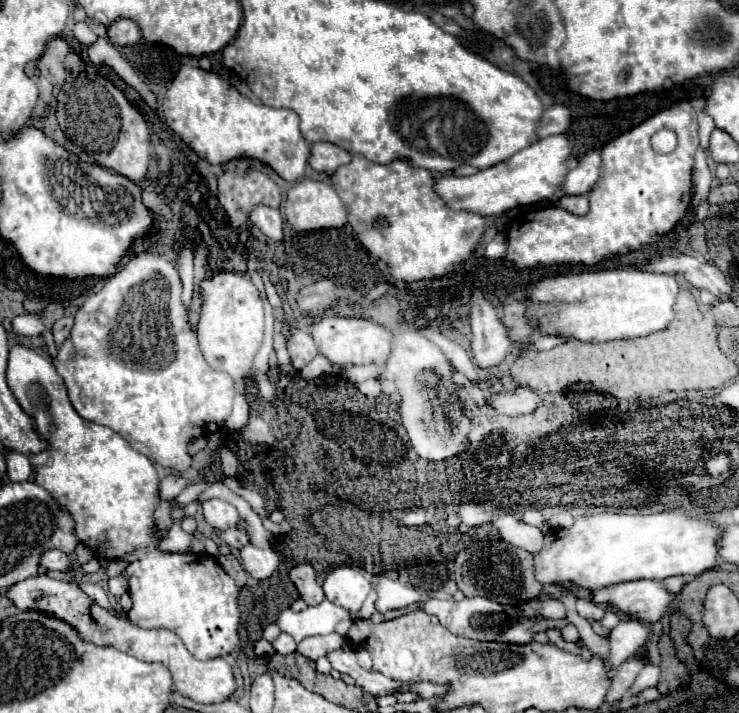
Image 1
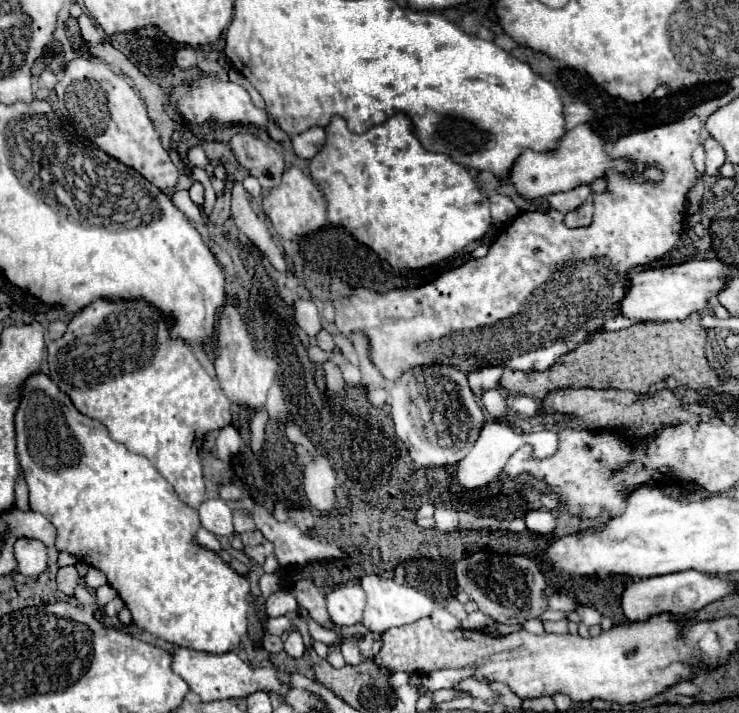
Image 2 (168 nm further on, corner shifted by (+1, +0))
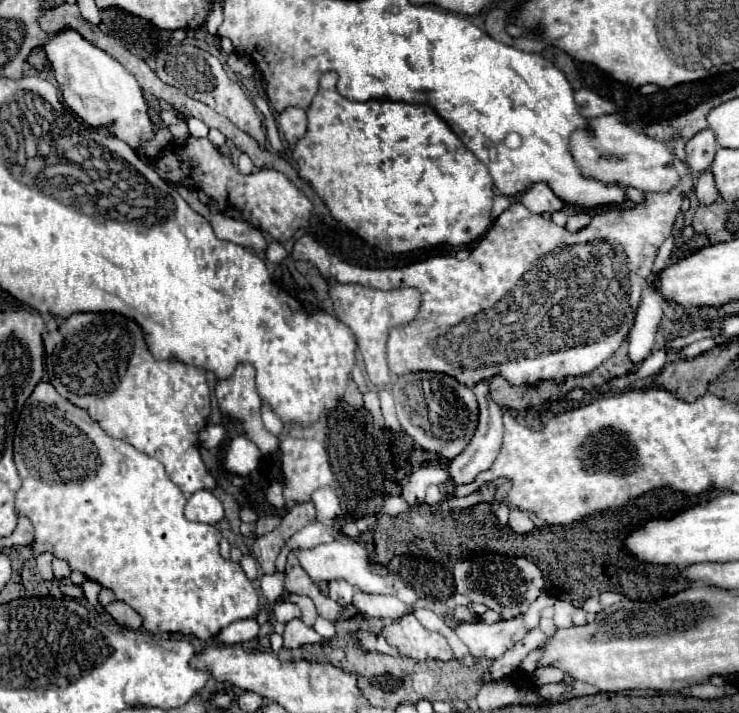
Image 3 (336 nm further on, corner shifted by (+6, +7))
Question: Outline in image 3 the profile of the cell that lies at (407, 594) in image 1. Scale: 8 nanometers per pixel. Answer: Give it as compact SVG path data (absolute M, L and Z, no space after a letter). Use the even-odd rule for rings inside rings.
M332 541L332 543L324 543L324 545L318 545L318 547L312 547L312 549L294 549L292 553L298 557L300 565L304 567L304 571L314 579L314 581L320 581L320 579L344 579L348 581L350 585L354 585L356 589L360 589L362 593L368 593L368 595L394 595L396 593L396 587L382 575L376 575L372 571L368 571L366 563L358 563L358 554L365 554L367 552L365 548L361 548L356 541L350 541L350 543L342 543L342 541Z

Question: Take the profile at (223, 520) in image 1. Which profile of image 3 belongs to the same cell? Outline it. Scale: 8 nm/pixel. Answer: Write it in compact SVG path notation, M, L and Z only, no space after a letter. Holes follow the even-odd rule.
M204 489L204 491L196 491L188 499L184 515L186 515L188 521L216 525L218 521L224 519L224 505L212 491Z

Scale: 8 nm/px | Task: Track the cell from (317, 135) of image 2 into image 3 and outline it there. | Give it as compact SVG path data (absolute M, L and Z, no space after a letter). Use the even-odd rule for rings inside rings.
M290 107L280 113L280 131L284 133L284 139L290 145L296 145L306 135L306 125L308 125L308 117L304 109Z

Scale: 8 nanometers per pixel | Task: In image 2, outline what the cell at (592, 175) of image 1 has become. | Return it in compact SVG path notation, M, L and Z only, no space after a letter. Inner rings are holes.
M579 186L571 192L559 192L559 194L551 194L547 198L549 202L549 208L561 212L561 214L567 214L575 208L579 208L583 202L587 202L591 196L591 188L589 186Z

